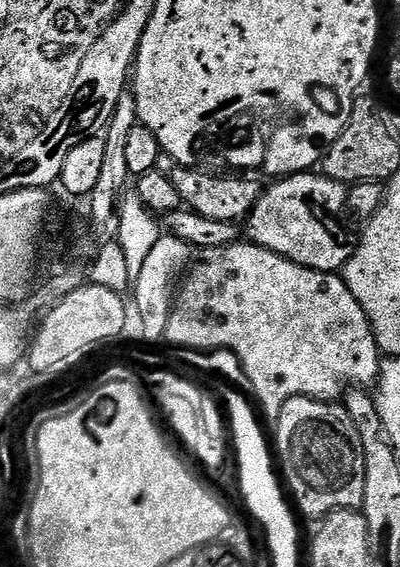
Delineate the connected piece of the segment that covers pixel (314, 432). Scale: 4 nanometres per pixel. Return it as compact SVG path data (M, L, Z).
M293 397L288 399L288 403L284 403L276 428L278 428L276 457L280 462L280 473L292 501L294 496L293 504L296 509L298 504L299 514L302 512L306 517L321 519L338 509L361 510L364 503L364 447L360 443L360 435L352 424L345 404L314 401L310 397Z

